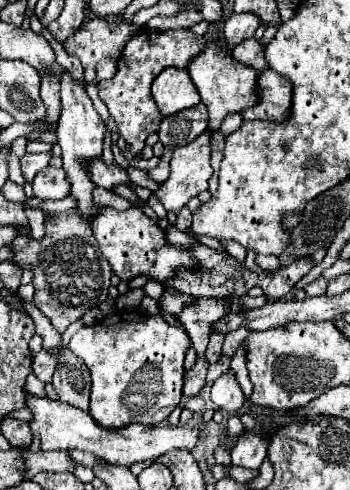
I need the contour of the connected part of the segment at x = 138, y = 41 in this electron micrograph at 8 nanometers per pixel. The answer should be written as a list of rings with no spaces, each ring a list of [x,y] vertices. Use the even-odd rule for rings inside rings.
[[[144,28],[122,48],[122,54],[118,58],[118,72],[110,80],[102,80],[98,84],[102,102],[108,106],[108,112],[116,120],[120,136],[132,146],[134,154],[138,154],[144,148],[144,140],[148,138],[148,134],[158,132],[158,124],[162,120],[162,114],[150,92],[152,80],[160,74],[160,70],[168,66],[188,68],[188,64],[204,50],[204,46],[206,38],[196,36],[190,30],[160,32]]]

